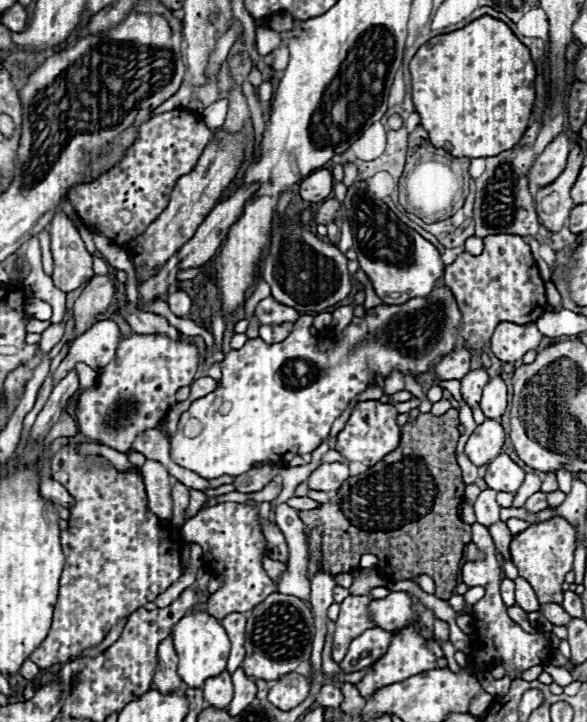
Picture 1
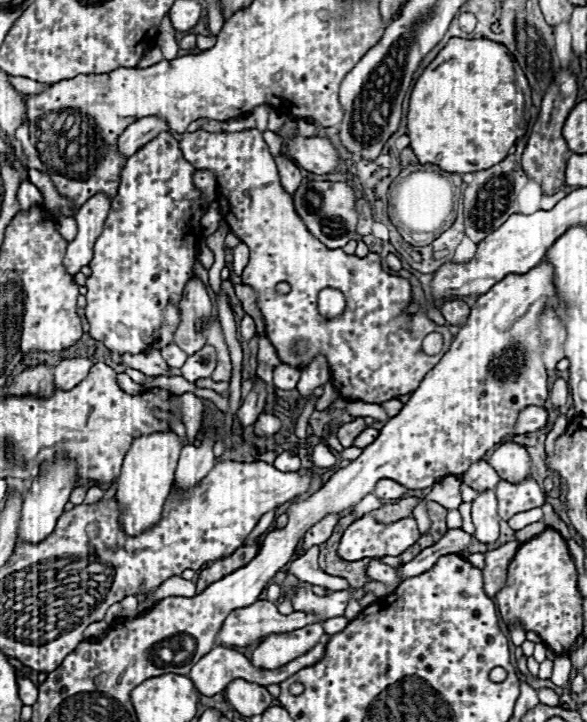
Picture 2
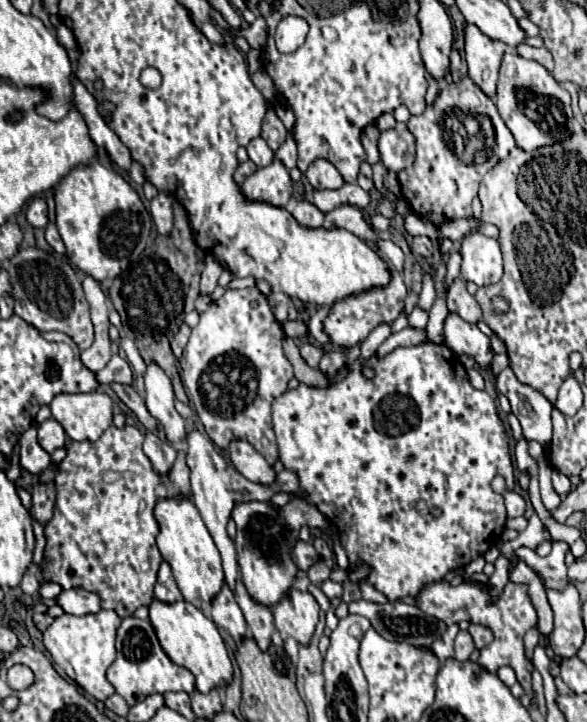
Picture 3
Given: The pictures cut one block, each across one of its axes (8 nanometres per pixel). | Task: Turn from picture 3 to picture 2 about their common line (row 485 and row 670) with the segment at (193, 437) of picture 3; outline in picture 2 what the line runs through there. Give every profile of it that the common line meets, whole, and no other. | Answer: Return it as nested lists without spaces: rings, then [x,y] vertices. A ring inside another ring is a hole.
[[[216,646],[216,648],[212,648],[212,650],[190,670],[188,676],[190,676],[190,680],[194,682],[194,686],[196,686],[196,690],[198,690],[200,694],[204,694],[204,696],[214,696],[214,694],[220,694],[220,692],[222,692],[232,680],[236,680],[236,678],[242,678],[242,680],[248,680],[248,682],[256,682],[256,684],[260,684],[260,686],[280,684],[280,682],[284,682],[286,678],[290,678],[290,674],[296,674],[298,670],[302,670],[302,668],[306,668],[306,666],[312,666],[312,664],[318,662],[322,656],[324,656],[324,646],[314,646],[312,650],[304,652],[304,654],[298,656],[296,660],[292,660],[292,662],[284,664],[282,668],[276,668],[276,670],[270,672],[270,670],[258,670],[258,668],[254,668],[244,654],[240,654],[240,652],[232,650],[232,648]]]

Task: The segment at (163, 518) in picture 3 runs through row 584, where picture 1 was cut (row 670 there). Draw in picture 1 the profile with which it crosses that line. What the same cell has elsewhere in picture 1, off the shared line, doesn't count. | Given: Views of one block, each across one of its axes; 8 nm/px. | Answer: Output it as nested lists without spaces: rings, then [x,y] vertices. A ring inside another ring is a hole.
[[[194,610],[186,614],[174,626],[174,648],[178,652],[178,674],[188,688],[202,688],[212,676],[218,676],[226,668],[226,658],[230,654],[230,640],[222,624],[210,616],[206,610]]]

